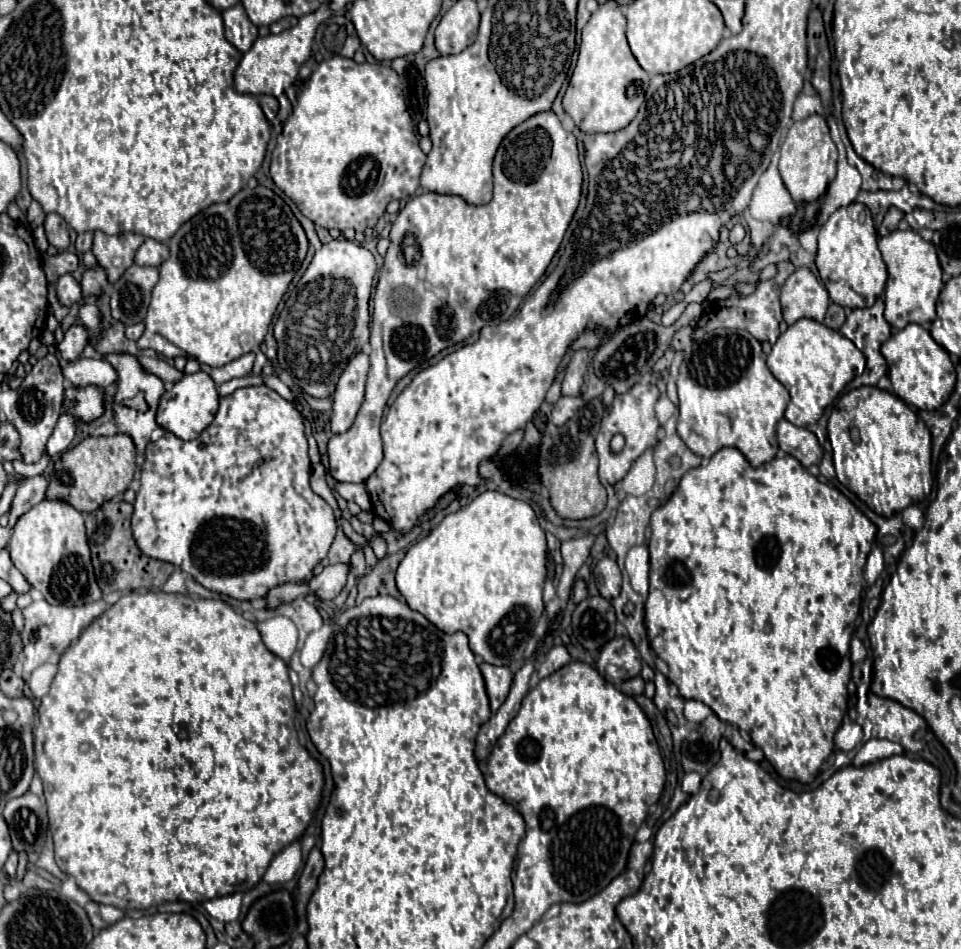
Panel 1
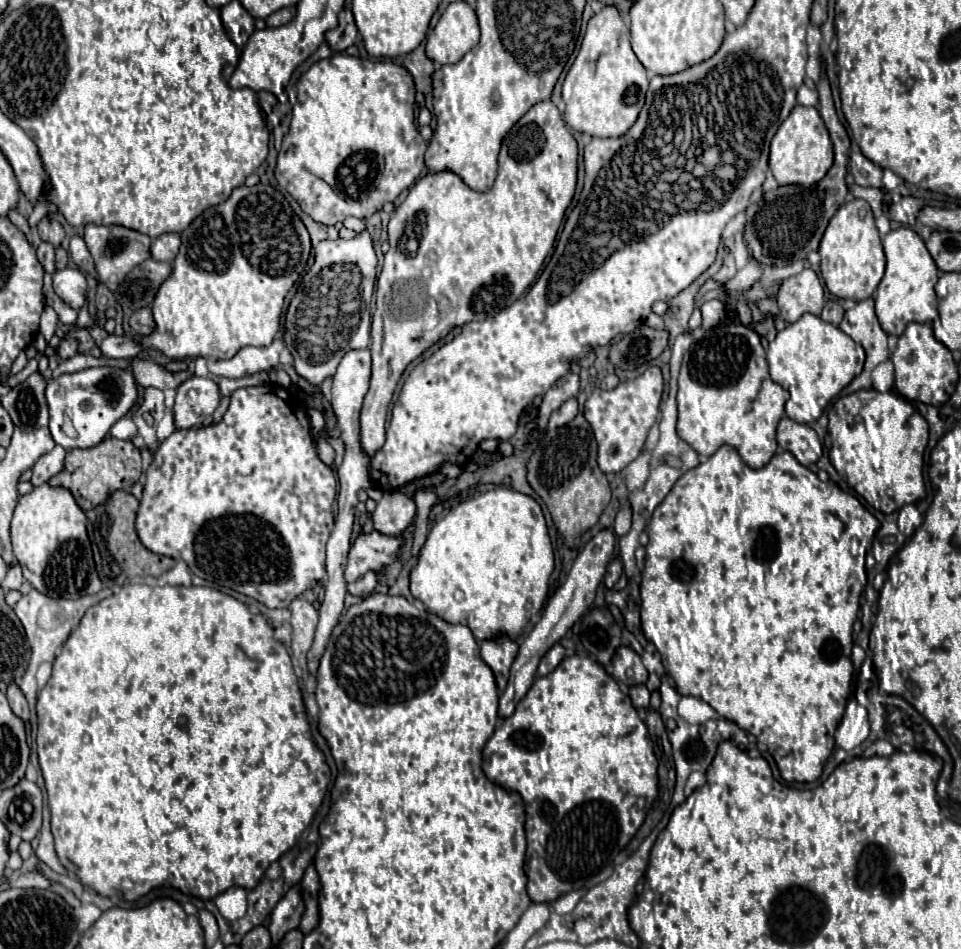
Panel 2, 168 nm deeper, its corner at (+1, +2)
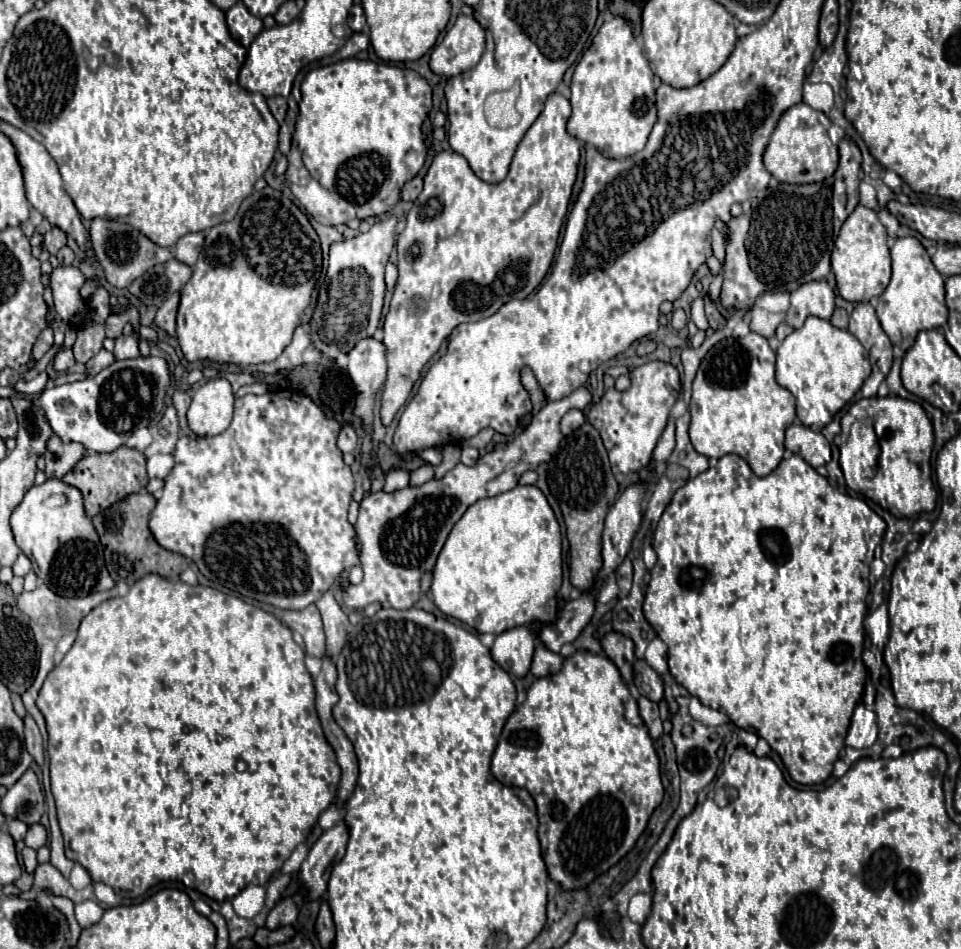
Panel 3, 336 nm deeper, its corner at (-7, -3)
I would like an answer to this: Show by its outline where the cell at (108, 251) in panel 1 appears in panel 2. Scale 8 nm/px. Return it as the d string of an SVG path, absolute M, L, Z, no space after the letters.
M88 224L84 230L84 240L88 244L88 250L94 258L96 270L100 280L114 292L118 288L118 284L126 278L126 274L138 266L140 262L144 262L146 258L150 258L150 244L152 238L144 236L136 230L128 230L124 226L96 226L96 224Z

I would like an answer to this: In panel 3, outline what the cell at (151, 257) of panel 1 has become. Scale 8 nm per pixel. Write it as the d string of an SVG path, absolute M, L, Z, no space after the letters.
M188 233L184 235L176 247L174 247L174 257L190 267L196 265L196 259L200 255L200 247L204 245L204 235L206 233Z

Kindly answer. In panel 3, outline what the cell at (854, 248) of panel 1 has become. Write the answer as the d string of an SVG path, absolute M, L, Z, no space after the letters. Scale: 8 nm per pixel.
M858 205L844 221L832 251L832 271L836 275L838 293L846 301L866 303L872 297L878 297L890 283L890 251L886 241L886 227L880 223L876 211L864 205Z

